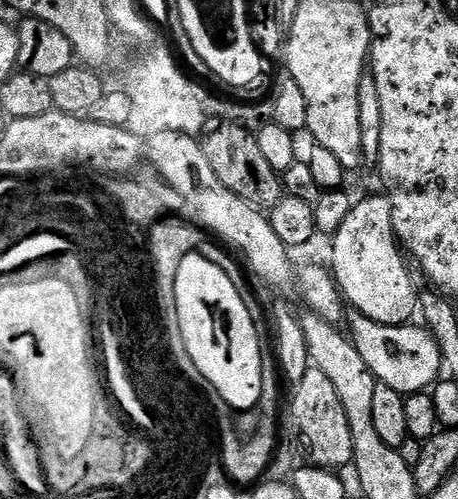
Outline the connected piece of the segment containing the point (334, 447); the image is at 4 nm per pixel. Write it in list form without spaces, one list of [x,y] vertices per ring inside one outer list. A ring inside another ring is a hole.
[[[309,365],[299,381],[295,383],[296,391],[292,394],[292,403],[284,414],[288,425],[288,434],[296,445],[305,463],[322,466],[326,470],[343,471],[343,466],[353,465],[354,443],[350,422],[334,383],[316,365]]]

